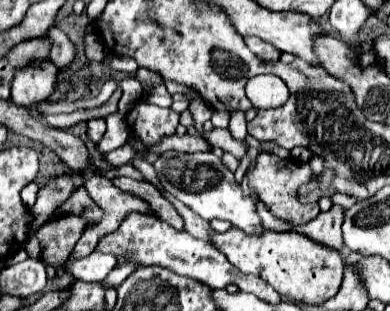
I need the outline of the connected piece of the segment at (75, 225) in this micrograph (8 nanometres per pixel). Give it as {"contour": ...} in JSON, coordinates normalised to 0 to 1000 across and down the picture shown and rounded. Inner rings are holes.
{"contour":[[[200,691],[133,704],[92,743],[92,768],[108,794],[108,833],[126,852],[159,852],[179,826],[195,775],[221,736],[226,711]]]}

